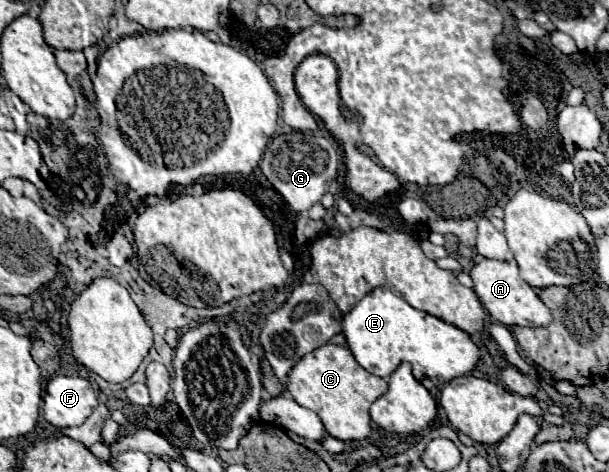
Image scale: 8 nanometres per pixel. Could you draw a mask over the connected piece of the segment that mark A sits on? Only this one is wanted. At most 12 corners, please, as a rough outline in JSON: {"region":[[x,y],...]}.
{"region":[[482,259],[474,291],[506,327],[544,327],[550,309],[516,261]]}

